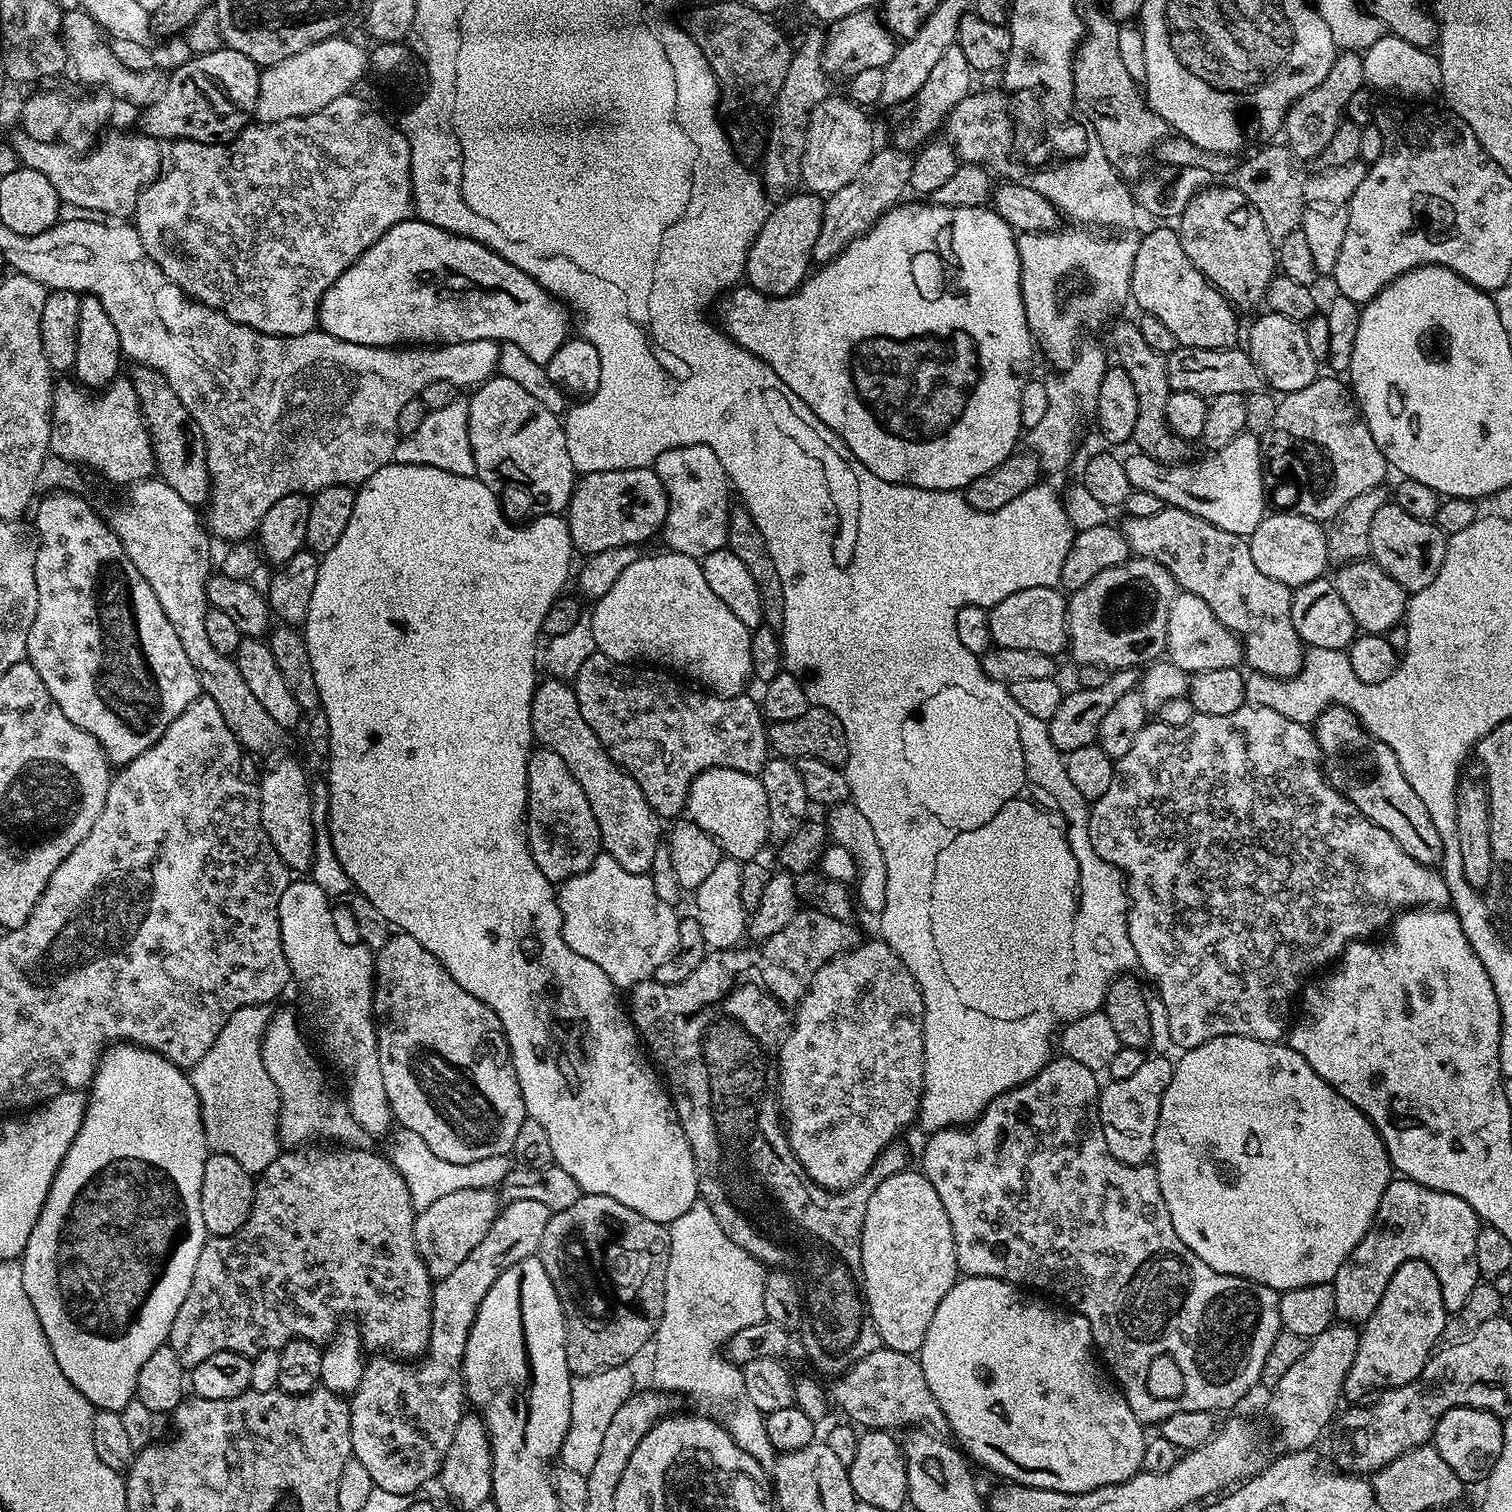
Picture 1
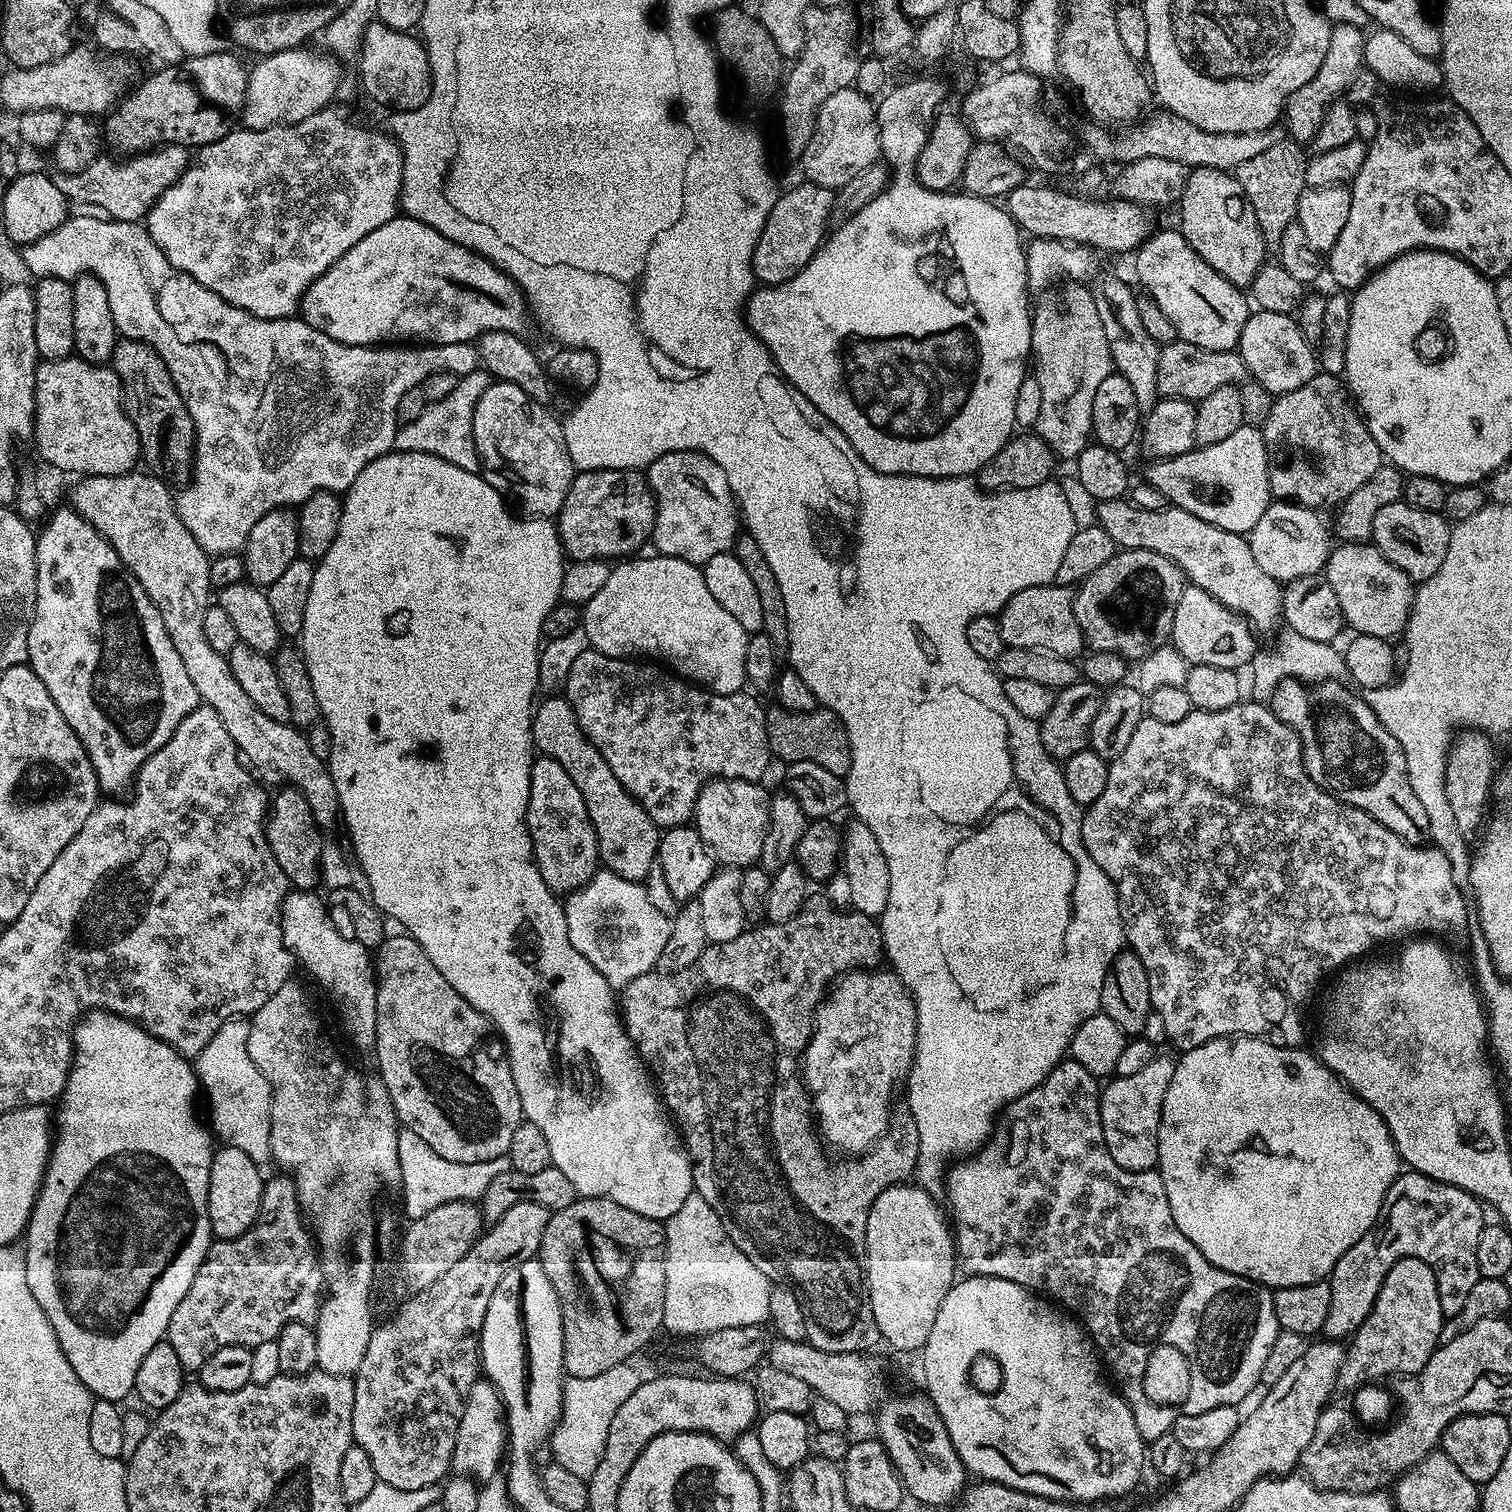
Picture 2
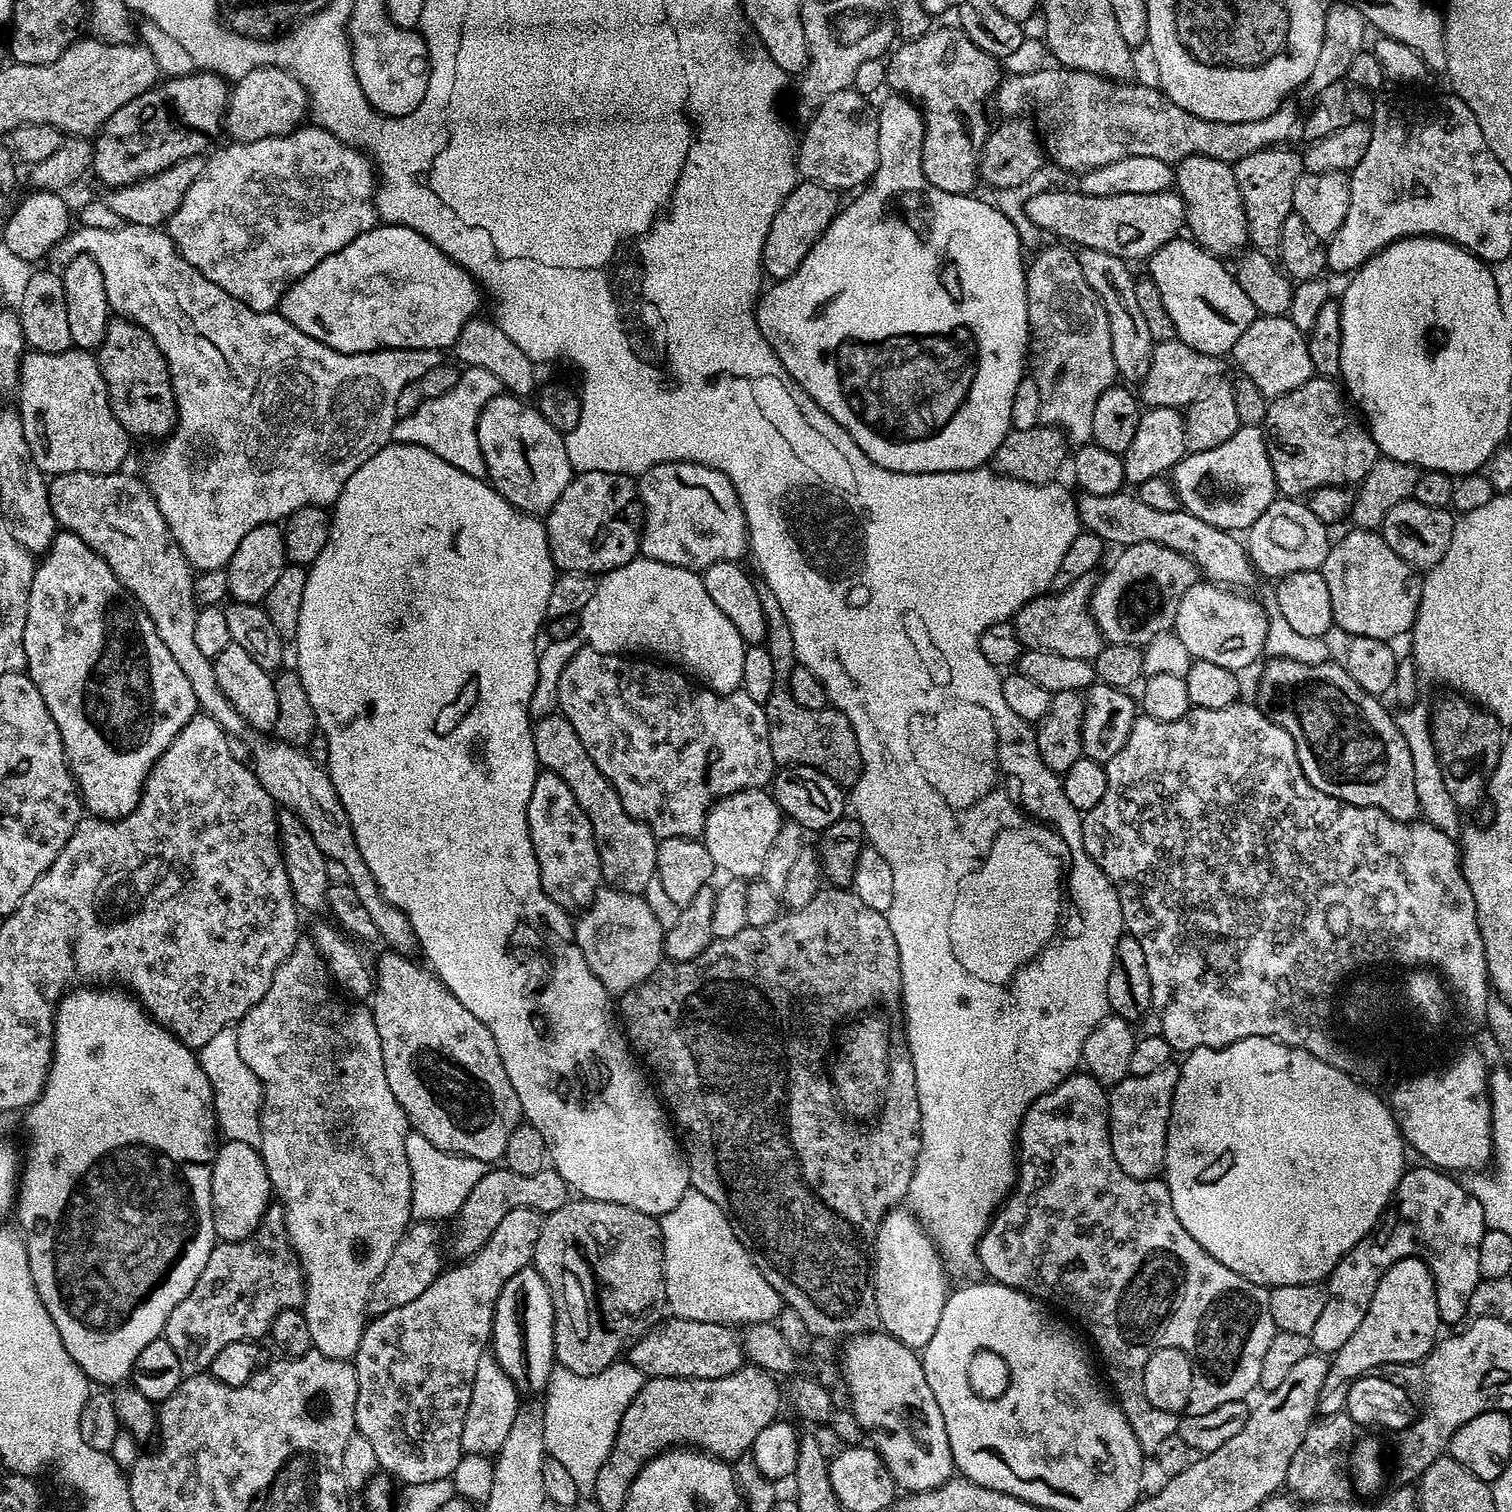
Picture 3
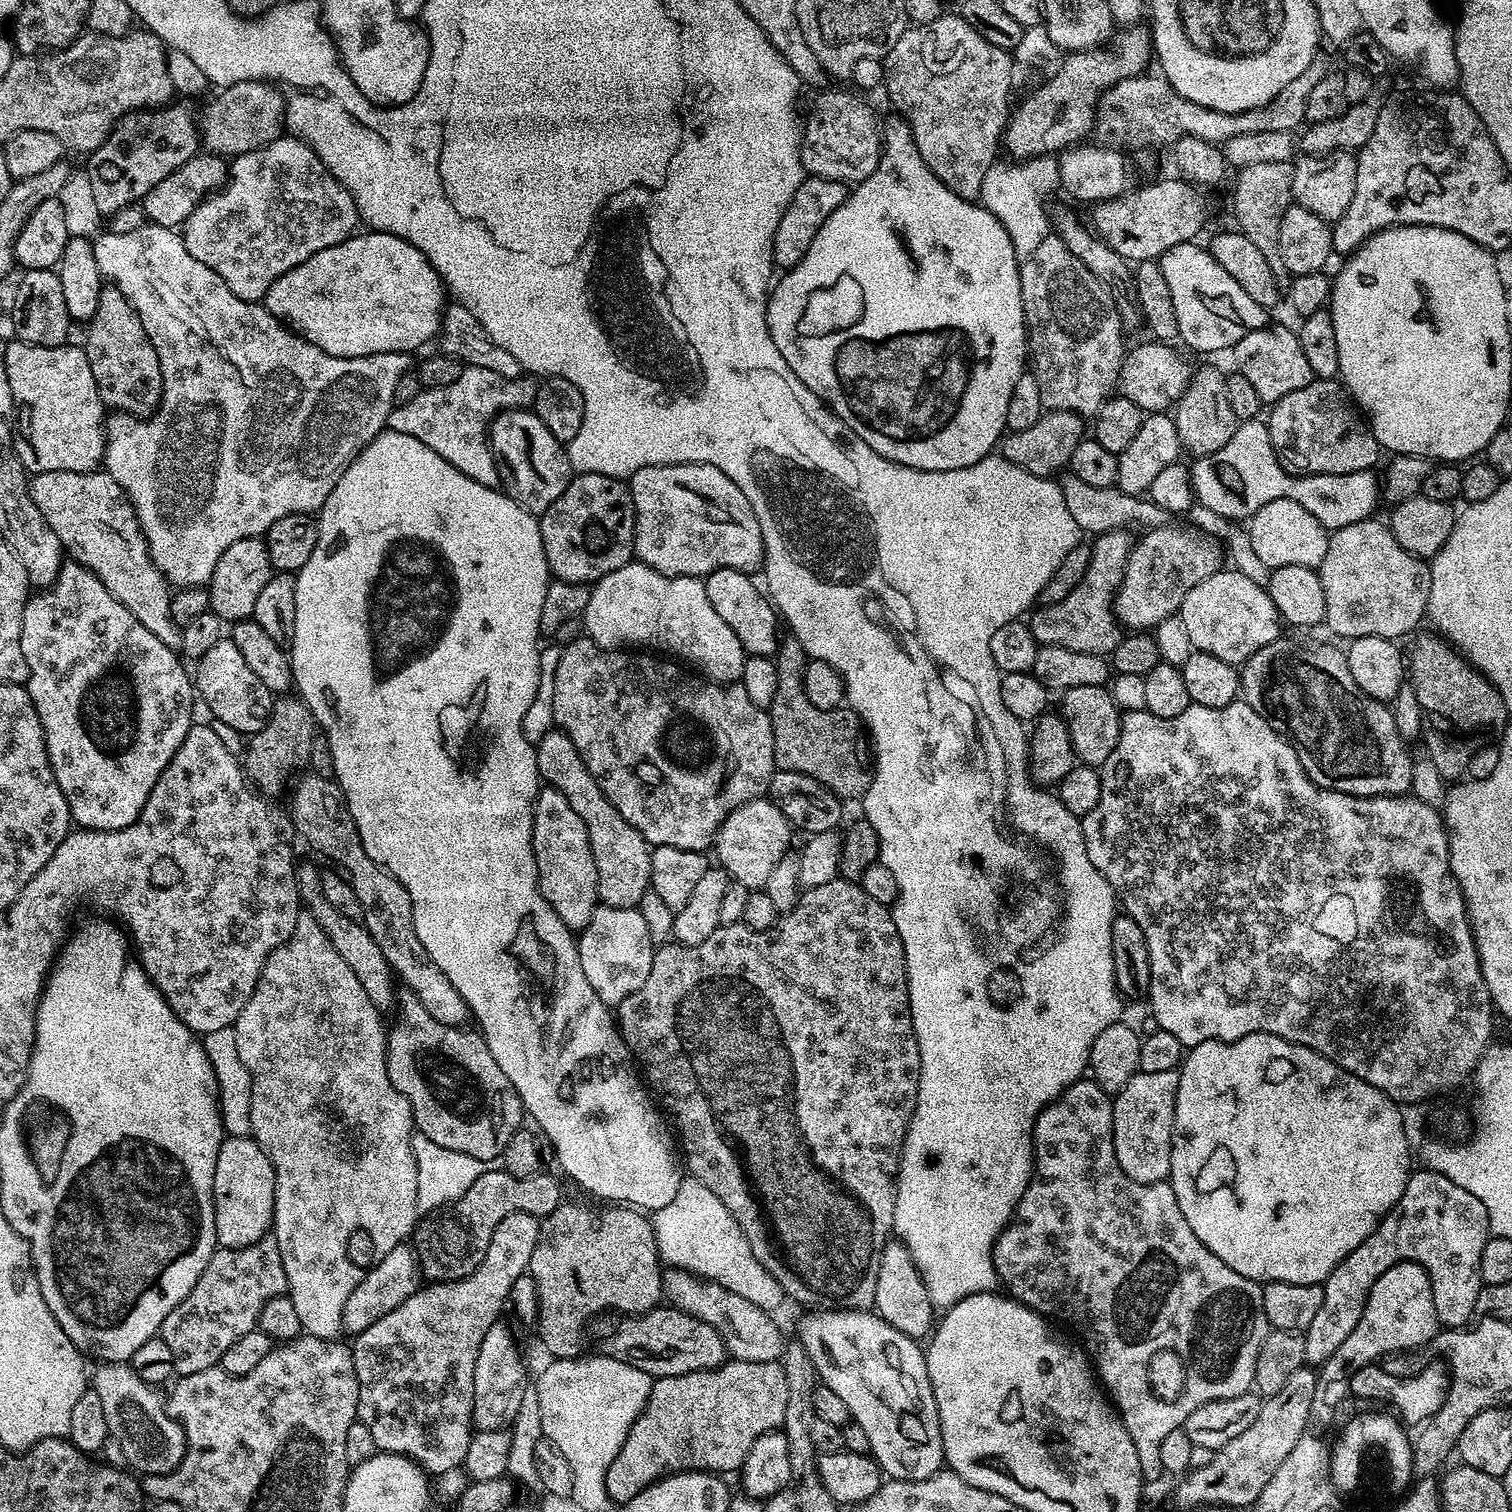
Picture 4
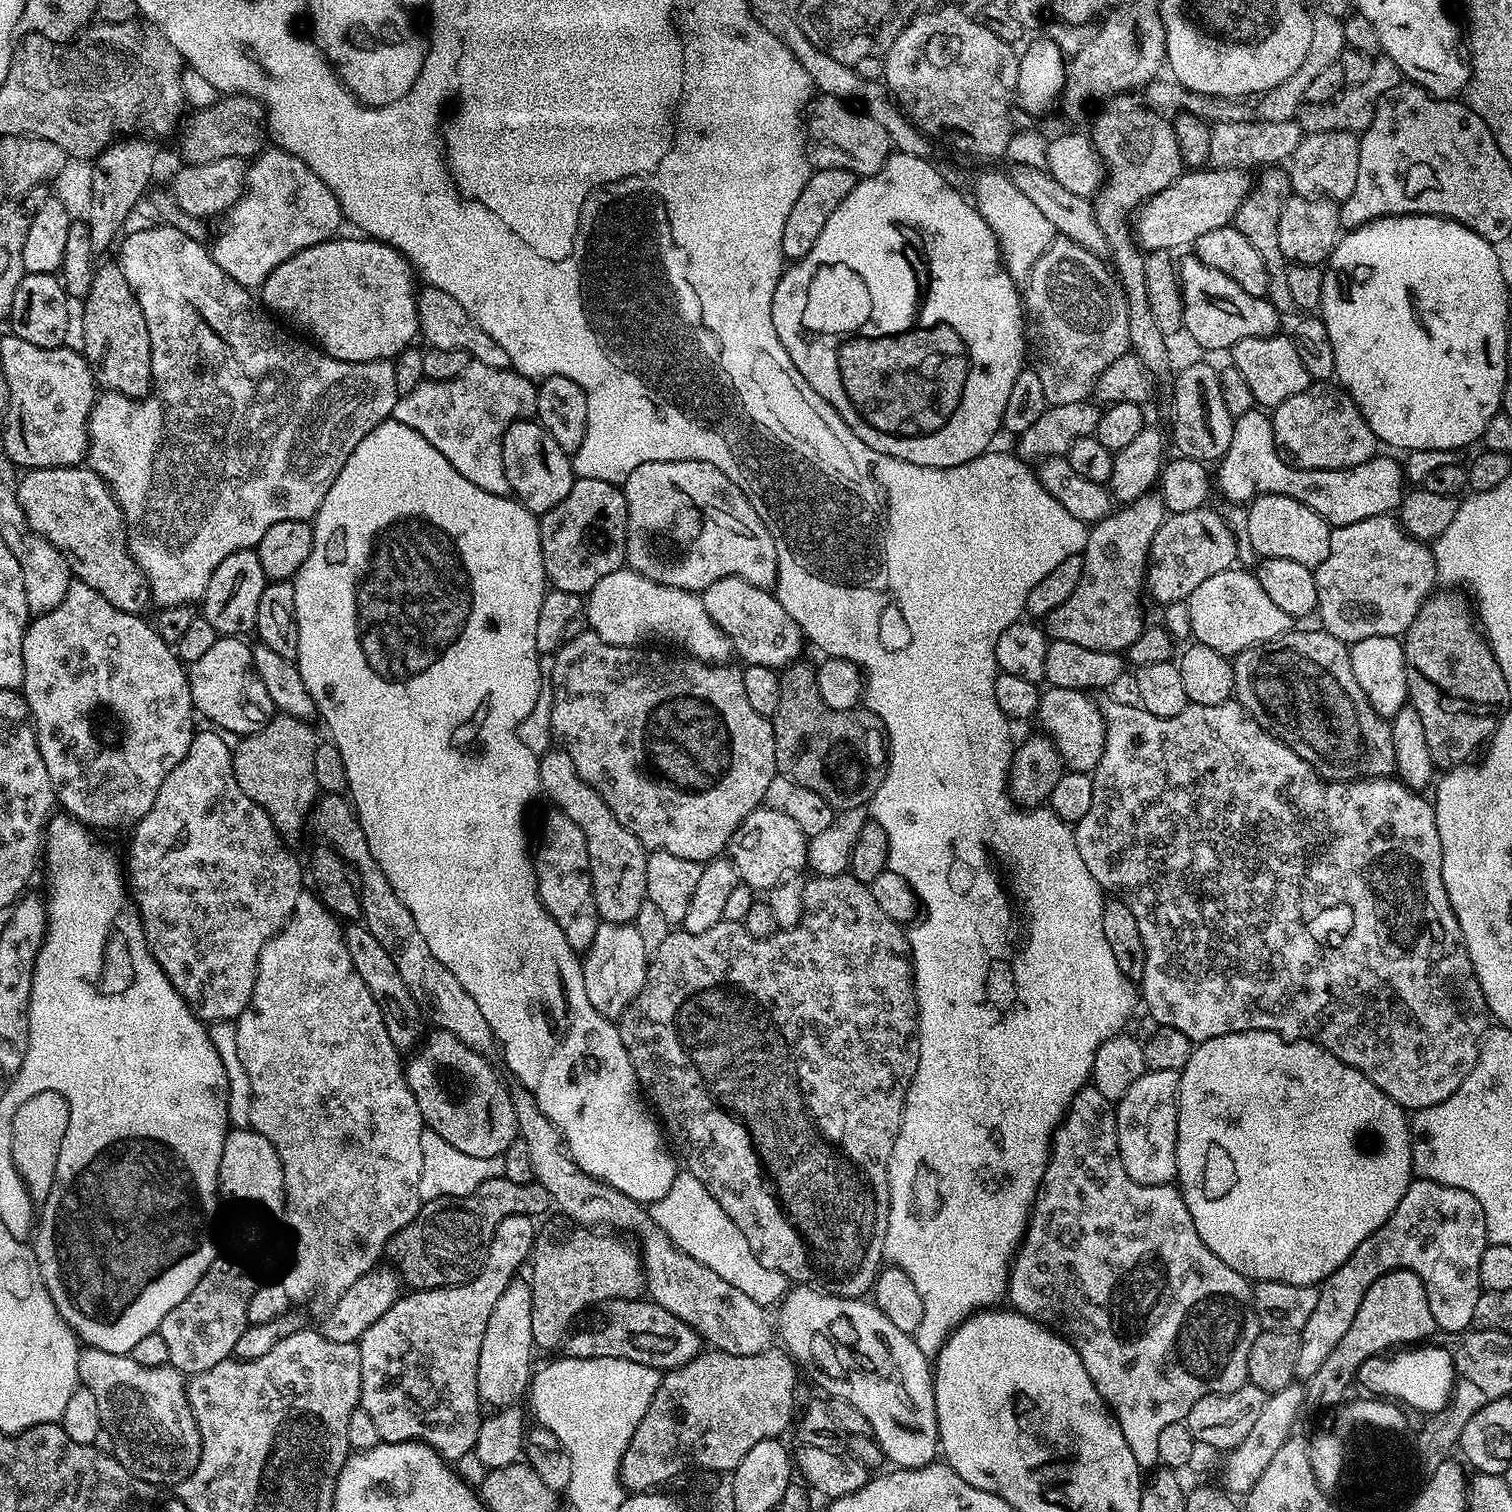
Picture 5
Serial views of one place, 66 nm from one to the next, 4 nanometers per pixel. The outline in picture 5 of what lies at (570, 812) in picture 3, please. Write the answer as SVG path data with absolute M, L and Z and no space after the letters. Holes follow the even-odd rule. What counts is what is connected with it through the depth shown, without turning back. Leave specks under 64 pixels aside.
M552 810L549 813L540 828L540 841L534 844L536 890L558 930L566 934L566 942L570 942L577 954L583 954L602 922L592 893L592 867L586 850L586 834L582 834L578 822L566 818L564 812Z

